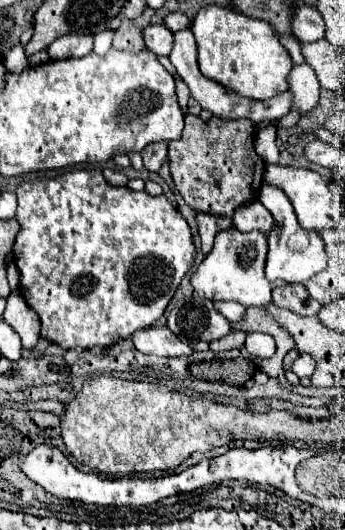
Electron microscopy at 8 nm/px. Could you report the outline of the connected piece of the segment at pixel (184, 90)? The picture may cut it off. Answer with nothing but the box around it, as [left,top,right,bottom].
[176,78,190,112]

